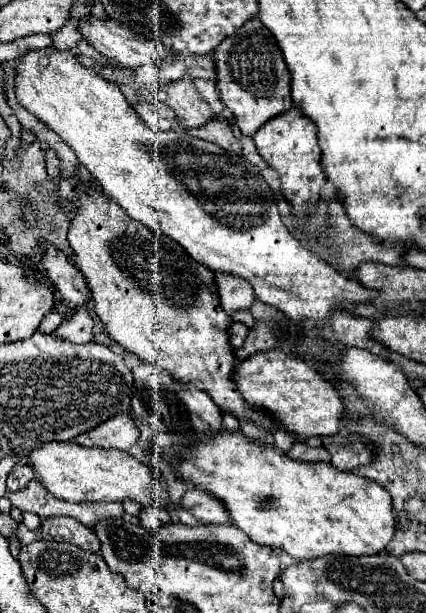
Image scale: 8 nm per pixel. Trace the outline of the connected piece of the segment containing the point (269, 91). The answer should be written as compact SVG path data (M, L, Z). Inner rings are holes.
M248 20L232 38L226 38L214 50L218 74L218 92L222 104L234 114L234 122L244 136L256 134L260 126L278 114L288 112L294 102L290 98L290 74L282 52L260 20Z

